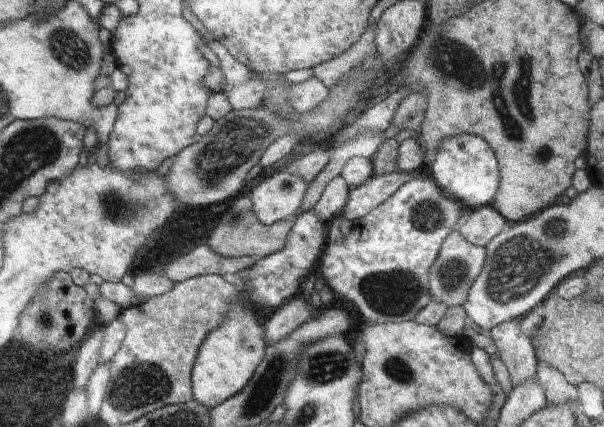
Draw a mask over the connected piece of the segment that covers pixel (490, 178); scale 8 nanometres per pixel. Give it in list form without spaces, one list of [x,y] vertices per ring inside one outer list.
[[[459,134],[446,137],[430,164],[432,179],[450,197],[461,206],[461,210],[475,209],[490,205],[497,193],[499,185],[499,170],[493,150],[485,140],[471,134]]]

